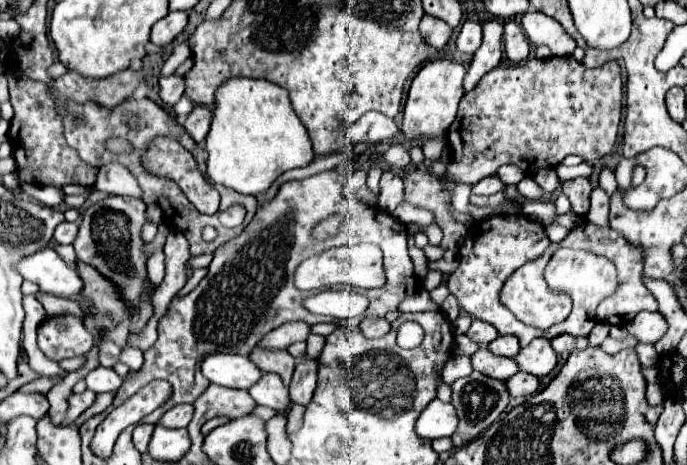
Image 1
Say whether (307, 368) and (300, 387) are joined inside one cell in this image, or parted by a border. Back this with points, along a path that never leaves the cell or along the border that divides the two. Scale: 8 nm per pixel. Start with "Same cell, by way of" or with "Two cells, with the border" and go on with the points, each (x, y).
Same cell, by way of (295, 380)

